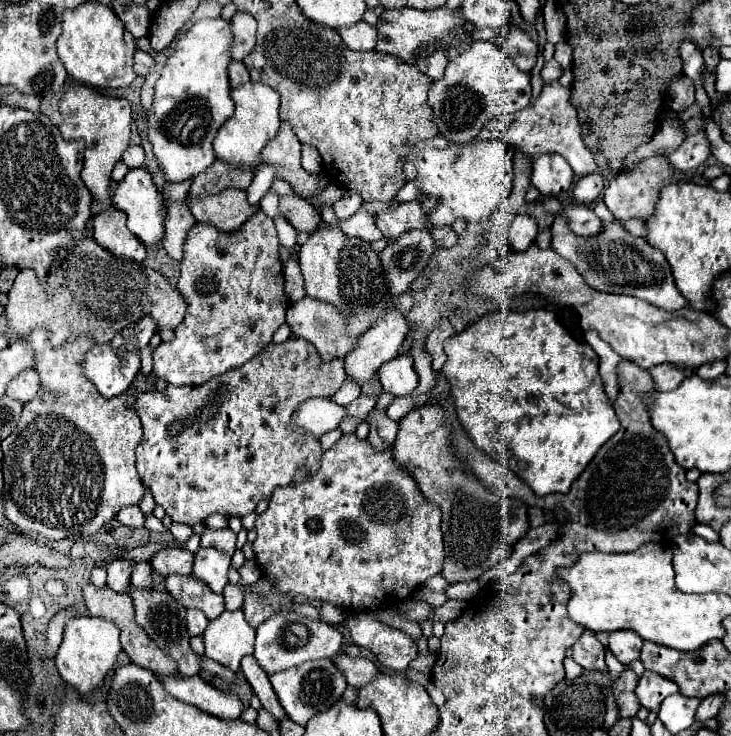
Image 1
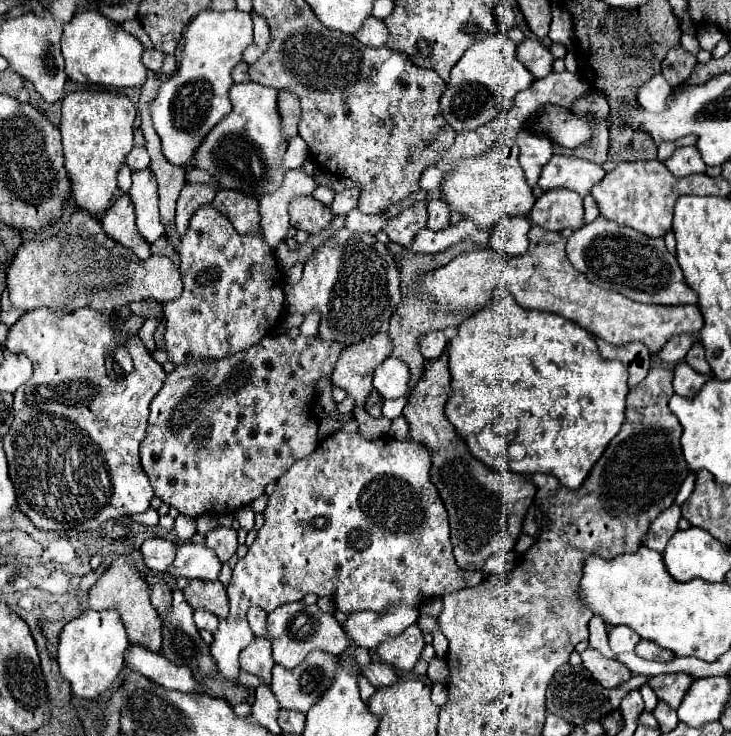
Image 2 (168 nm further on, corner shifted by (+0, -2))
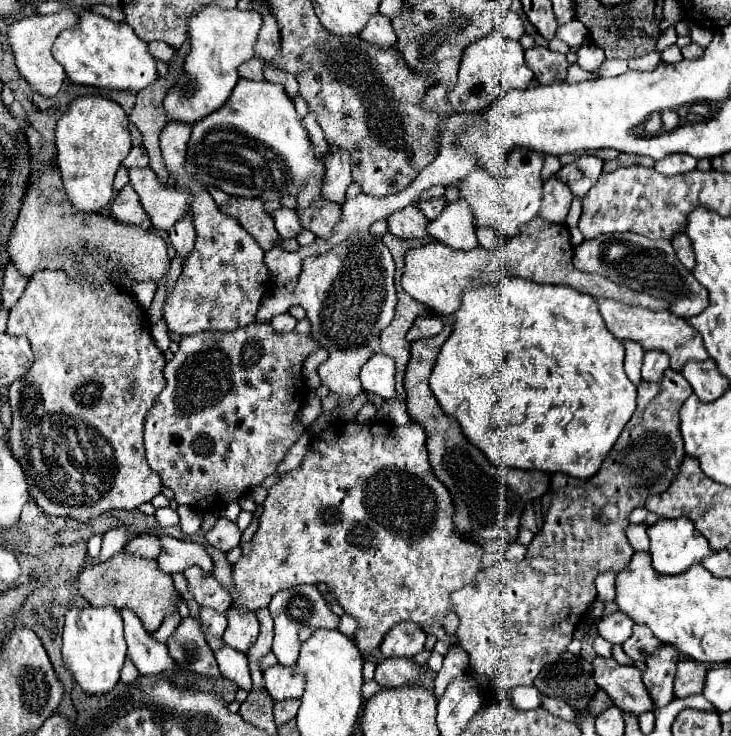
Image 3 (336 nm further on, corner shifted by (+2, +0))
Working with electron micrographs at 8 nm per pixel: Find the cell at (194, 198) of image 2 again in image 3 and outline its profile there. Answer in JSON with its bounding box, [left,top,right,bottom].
[169,212,195,256]

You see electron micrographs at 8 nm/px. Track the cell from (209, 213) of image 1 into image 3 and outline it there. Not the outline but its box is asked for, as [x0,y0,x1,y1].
[219,198,281,252]

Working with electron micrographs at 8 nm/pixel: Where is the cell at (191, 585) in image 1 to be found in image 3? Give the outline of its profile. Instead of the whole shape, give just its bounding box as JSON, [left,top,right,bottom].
[183,566,233,612]

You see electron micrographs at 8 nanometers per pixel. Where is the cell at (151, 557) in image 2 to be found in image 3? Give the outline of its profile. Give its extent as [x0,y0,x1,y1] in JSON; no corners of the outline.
[125,534,159,560]

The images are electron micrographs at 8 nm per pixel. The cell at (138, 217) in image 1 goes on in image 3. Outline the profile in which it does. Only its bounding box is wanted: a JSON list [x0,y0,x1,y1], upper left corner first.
[129,168,191,230]

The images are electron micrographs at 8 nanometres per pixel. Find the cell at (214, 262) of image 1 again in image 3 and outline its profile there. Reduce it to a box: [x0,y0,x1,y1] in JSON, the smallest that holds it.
[161,122,273,336]

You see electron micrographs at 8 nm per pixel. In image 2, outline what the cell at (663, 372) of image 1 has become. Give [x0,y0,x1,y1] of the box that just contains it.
[673,362,713,398]

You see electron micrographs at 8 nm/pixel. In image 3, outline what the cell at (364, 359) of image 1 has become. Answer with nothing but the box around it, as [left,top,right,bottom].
[317,346,373,408]

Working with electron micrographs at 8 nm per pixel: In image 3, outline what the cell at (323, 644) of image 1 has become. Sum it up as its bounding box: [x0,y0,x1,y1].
[269,586,339,666]

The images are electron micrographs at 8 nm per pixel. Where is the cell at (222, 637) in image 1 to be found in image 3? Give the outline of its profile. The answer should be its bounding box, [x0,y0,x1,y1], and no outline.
[215,646,251,690]

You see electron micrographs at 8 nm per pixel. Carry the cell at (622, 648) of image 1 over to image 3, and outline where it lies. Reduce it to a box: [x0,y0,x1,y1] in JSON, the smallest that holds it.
[597,612,633,644]

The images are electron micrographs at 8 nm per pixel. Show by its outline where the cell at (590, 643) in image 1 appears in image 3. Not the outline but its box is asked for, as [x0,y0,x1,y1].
[591,656,655,714]

